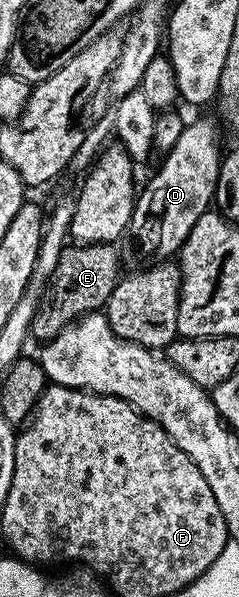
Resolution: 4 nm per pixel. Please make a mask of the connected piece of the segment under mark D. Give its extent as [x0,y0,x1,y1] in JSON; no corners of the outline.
[128,120,221,261]

